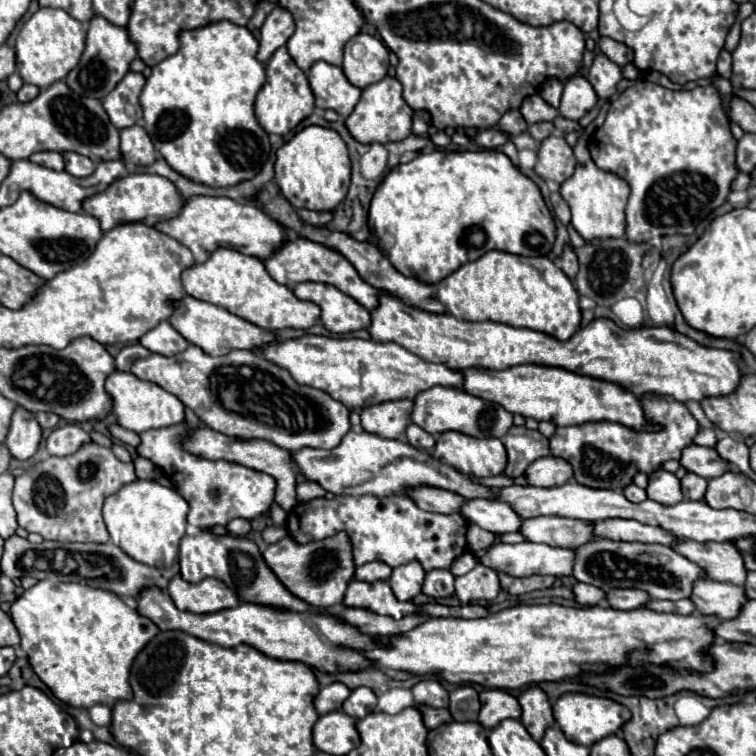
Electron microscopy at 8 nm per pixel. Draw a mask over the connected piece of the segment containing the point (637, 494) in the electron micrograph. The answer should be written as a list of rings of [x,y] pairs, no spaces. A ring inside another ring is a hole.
[[[629,484],[629,486],[623,490],[623,494],[625,494],[631,502],[643,502],[643,500],[647,500],[647,492],[645,492],[643,488],[635,486],[635,484]]]

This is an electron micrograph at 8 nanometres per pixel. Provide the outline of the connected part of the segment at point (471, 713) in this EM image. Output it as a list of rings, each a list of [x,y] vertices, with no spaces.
[[[459,686],[457,690],[451,692],[451,702],[449,702],[449,712],[453,714],[453,720],[457,722],[469,722],[477,720],[479,716],[479,694],[471,686]]]

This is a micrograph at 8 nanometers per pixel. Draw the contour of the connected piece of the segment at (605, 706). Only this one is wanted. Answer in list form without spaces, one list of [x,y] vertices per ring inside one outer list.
[[[563,694],[553,704],[553,716],[567,740],[573,740],[583,746],[593,746],[597,740],[615,734],[629,720],[631,712],[609,698],[597,698],[587,694]]]

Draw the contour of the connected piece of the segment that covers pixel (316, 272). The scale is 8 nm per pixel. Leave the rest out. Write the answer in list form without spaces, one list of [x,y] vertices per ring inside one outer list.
[[[303,236],[287,238],[285,244],[283,244],[273,256],[269,256],[269,258],[263,260],[263,264],[265,264],[265,270],[269,272],[269,276],[271,276],[273,280],[277,280],[279,284],[285,284],[285,286],[291,288],[291,286],[295,286],[295,284],[309,282],[309,280],[311,280],[311,282],[325,282],[325,284],[331,284],[331,286],[339,288],[339,290],[345,292],[347,296],[355,298],[355,300],[357,300],[363,308],[367,308],[369,312],[377,308],[381,294],[389,294],[389,292],[385,292],[385,290],[379,290],[379,288],[367,284],[367,282],[359,276],[357,268],[355,268],[345,256],[341,256],[341,252],[337,252],[337,250],[333,250],[333,248],[327,248],[327,246],[319,244],[319,242],[313,242],[313,240],[309,240],[309,238],[303,238]]]

